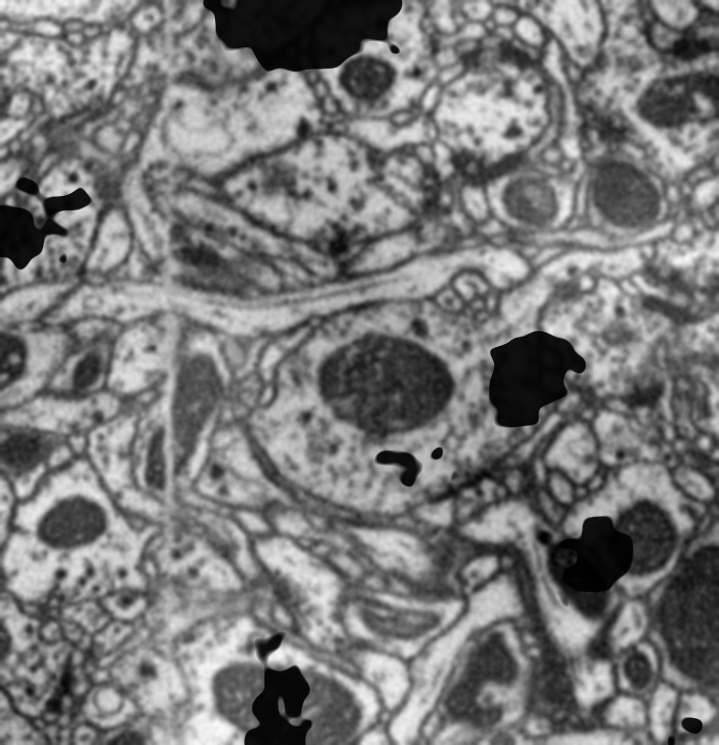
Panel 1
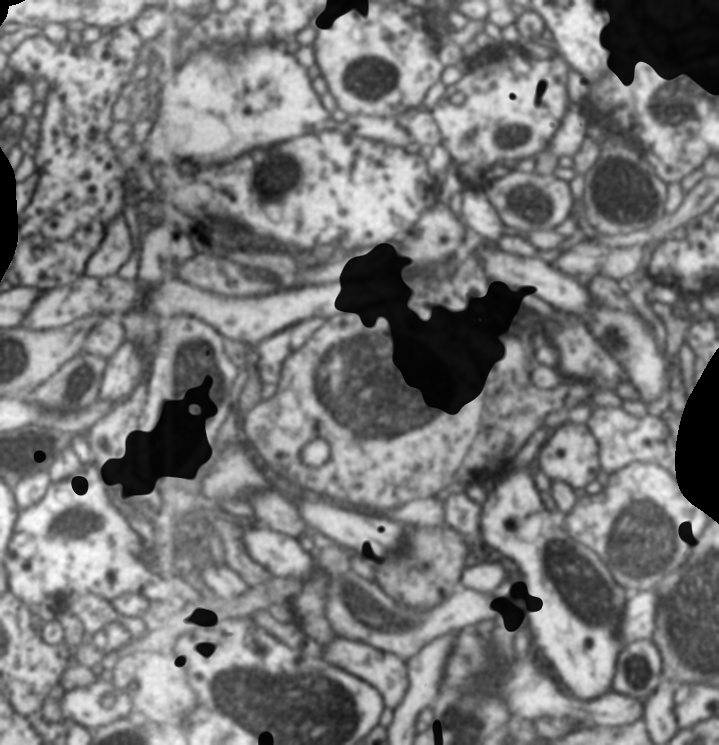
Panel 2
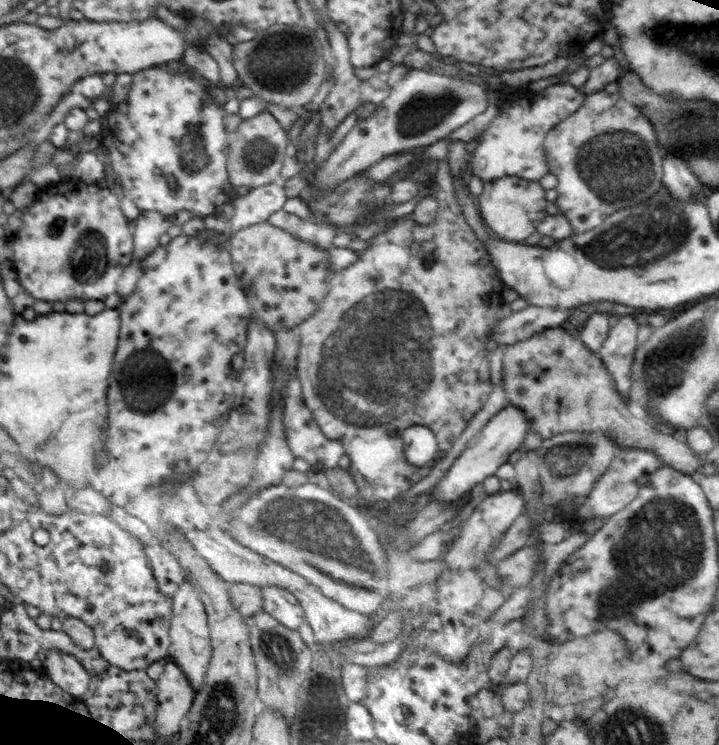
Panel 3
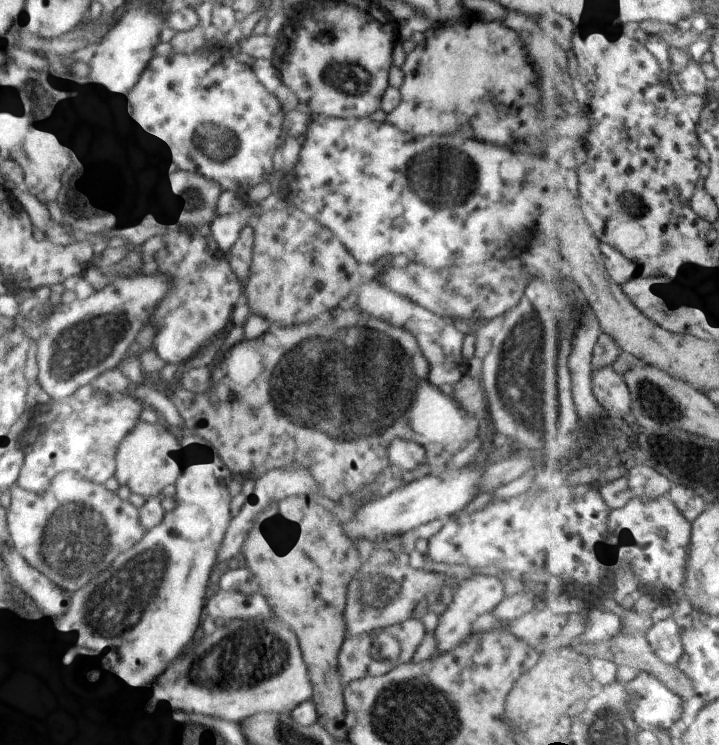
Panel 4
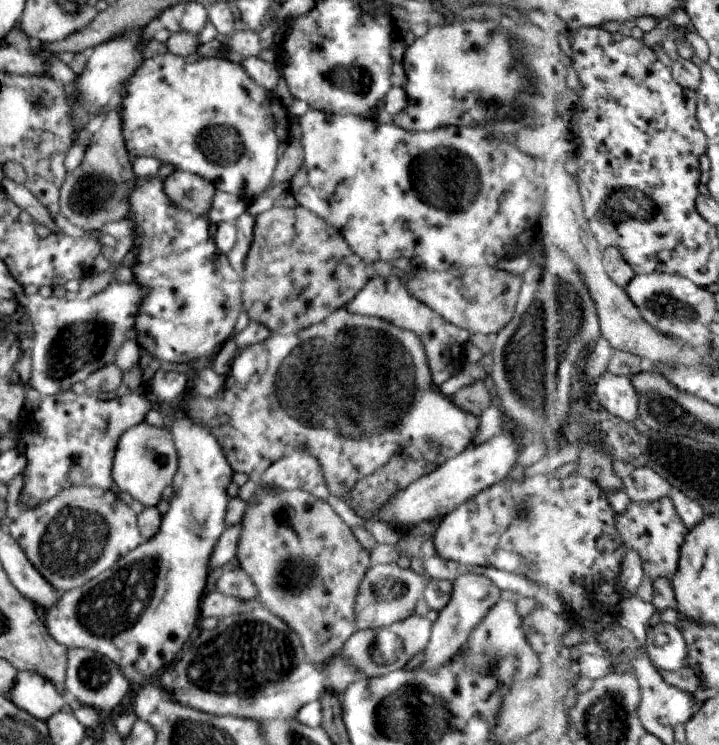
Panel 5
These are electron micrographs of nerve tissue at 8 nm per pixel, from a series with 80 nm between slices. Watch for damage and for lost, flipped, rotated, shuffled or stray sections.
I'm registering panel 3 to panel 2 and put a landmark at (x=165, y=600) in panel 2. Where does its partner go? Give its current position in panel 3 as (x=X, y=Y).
(x=504, y=635)

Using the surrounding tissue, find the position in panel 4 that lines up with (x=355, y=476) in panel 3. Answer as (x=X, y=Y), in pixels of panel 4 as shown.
(x=457, y=404)

